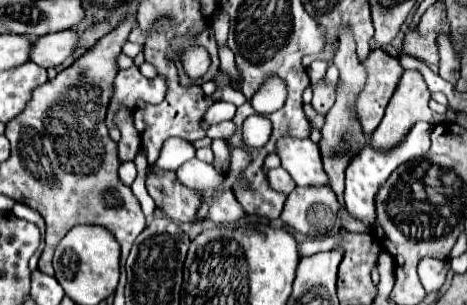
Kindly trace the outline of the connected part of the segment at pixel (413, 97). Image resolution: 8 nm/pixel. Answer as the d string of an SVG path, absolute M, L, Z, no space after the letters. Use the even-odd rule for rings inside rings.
M405 70L401 80L399 80L399 86L397 86L395 94L389 100L387 114L383 116L383 122L377 126L377 130L371 136L371 146L375 146L377 150L389 150L395 144L399 144L399 140L407 134L411 124L415 124L419 120L423 120L423 122L439 122L439 114L435 114L429 108L429 100L431 100L431 92L429 92L429 88L425 84L423 74L419 70Z

